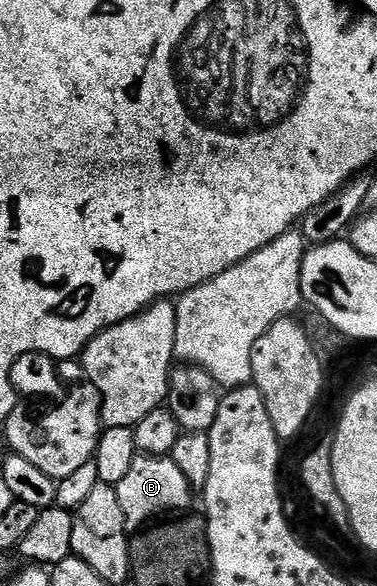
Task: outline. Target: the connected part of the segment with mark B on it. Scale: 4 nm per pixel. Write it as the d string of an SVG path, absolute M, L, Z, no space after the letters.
M137 454L134 465L130 465L130 470L126 472L126 477L122 477L122 481L118 481L114 486L118 493L118 505L122 505L124 523L130 529L143 528L145 525L167 516L164 515L167 511L176 511L172 513L187 512L191 508L188 506L191 505L192 495L194 495L194 489L186 481L186 476L182 474L182 469L178 469L178 465L174 465L174 461L167 455Z

